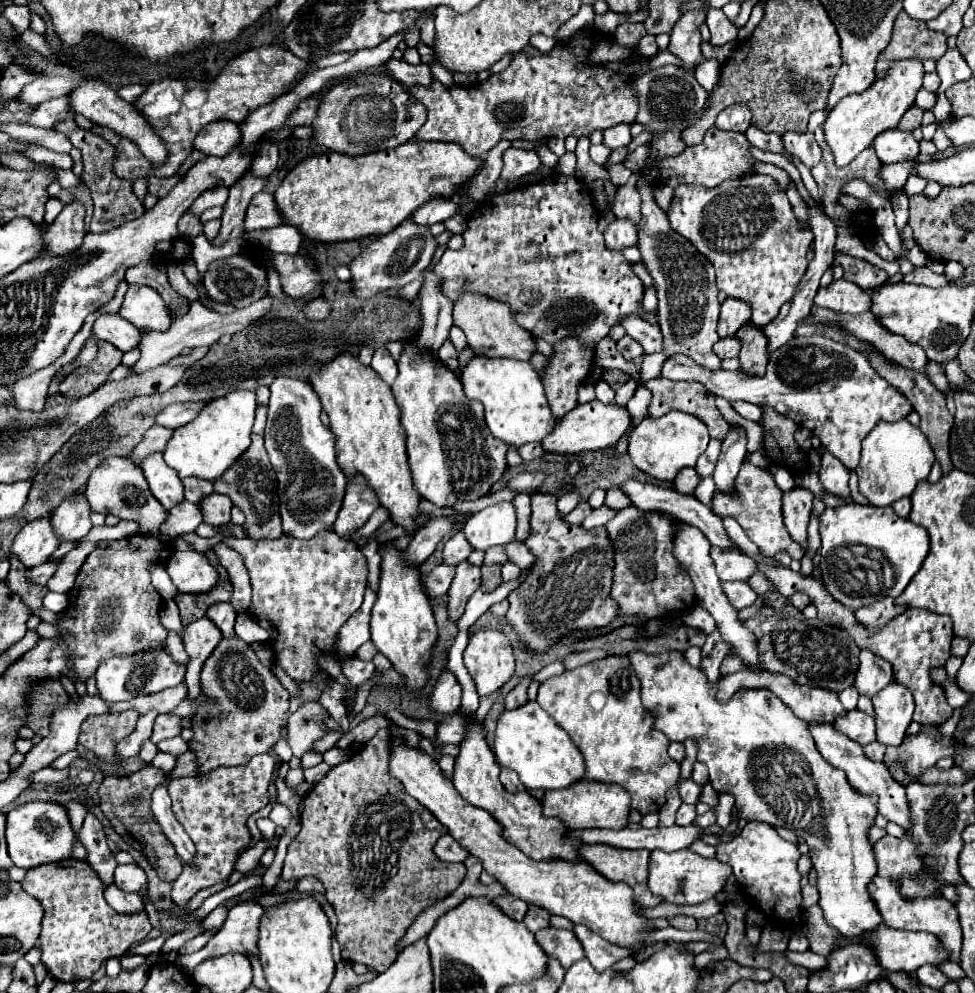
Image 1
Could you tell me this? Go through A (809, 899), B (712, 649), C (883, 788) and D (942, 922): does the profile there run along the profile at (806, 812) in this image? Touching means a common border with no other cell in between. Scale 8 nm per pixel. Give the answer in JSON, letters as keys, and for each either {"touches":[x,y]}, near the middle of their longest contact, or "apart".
{"A":{"touches":[818,893]},"B":{"touches":[707,676]},"C":{"touches":[840,770]},"D":{"touches":[872,900]}}

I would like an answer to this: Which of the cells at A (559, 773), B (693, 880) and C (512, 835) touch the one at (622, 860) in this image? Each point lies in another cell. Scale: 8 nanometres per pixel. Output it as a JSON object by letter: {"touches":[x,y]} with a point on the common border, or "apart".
{"A":"apart","B":{"touches":[646,880]},"C":{"touches":[578,852]}}

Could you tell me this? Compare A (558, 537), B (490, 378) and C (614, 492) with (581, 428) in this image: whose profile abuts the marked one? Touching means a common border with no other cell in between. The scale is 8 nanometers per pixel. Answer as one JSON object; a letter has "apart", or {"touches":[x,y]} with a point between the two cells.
{"A":"apart","B":{"touches":[549,432]},"C":"apart"}

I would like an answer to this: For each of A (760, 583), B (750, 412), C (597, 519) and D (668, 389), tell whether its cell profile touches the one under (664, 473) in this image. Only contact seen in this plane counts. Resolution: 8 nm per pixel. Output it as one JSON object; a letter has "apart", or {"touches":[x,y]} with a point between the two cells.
{"A":"apart","B":"apart","C":"apart","D":{"touches":[689,414]}}

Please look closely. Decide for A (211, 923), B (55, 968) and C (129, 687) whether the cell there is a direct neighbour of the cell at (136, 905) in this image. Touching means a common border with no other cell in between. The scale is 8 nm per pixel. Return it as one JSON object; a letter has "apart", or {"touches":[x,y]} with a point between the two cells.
{"A":"apart","B":{"touches":[116,910]},"C":"apart"}

